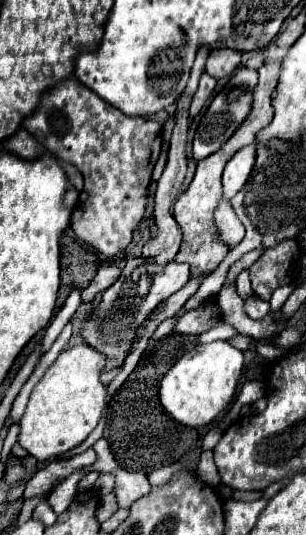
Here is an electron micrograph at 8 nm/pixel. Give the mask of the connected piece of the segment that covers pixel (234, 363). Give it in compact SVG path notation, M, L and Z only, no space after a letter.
M227 341L197 345L195 349L187 351L163 377L159 387L161 405L175 421L187 427L205 427L213 423L235 397L239 379L243 375L243 367L243 353Z

